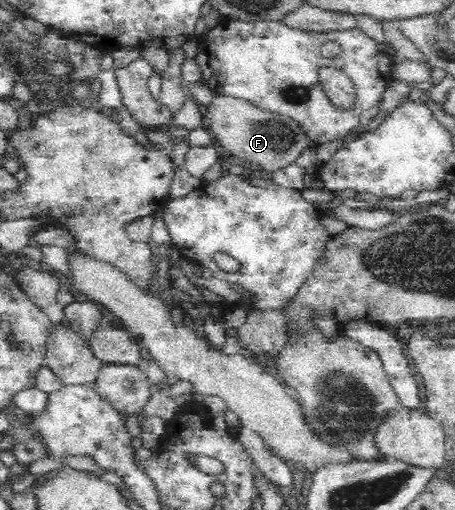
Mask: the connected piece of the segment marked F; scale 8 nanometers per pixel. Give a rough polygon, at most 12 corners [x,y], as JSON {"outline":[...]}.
{"outline":[[213,95],[209,132],[268,175],[311,146],[289,116]]}

